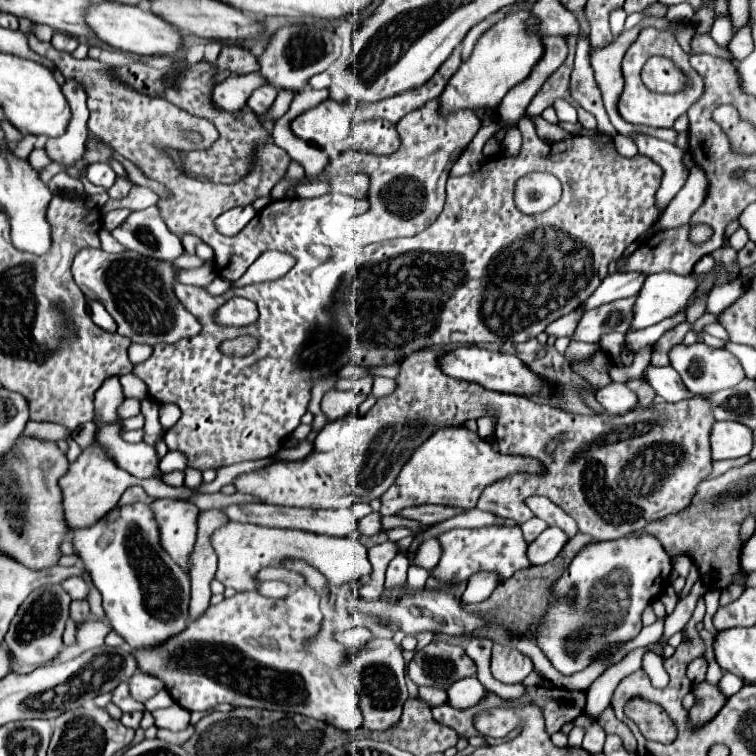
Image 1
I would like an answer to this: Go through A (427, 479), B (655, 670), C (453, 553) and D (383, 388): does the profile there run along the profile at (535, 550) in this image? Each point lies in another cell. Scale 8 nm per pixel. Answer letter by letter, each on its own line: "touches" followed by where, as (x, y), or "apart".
A: apart
B: apart
C: touches (527, 556)
D: apart

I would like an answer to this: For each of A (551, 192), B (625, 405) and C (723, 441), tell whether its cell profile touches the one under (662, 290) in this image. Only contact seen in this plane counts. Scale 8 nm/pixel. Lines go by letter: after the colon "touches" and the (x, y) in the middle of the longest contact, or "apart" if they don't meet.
A: apart
B: apart
C: apart

